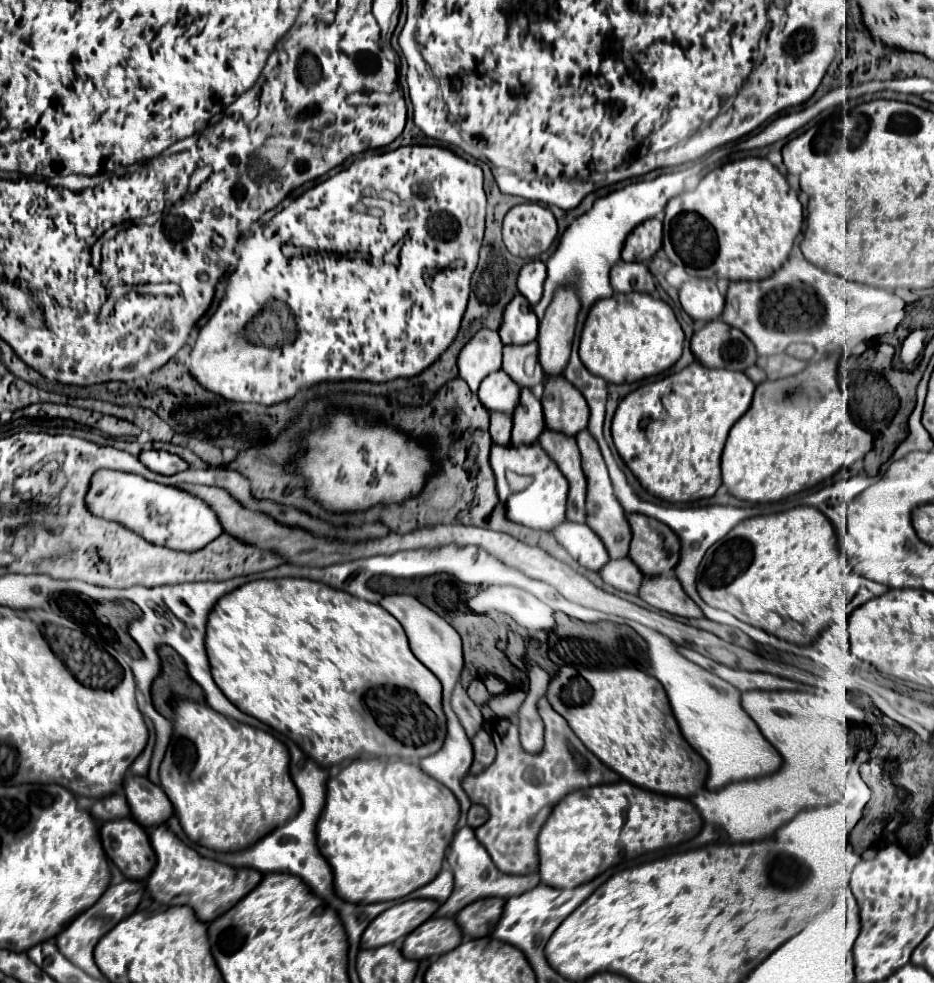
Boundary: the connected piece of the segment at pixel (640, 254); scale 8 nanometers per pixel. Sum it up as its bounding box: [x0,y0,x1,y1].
[621,218,663,262]

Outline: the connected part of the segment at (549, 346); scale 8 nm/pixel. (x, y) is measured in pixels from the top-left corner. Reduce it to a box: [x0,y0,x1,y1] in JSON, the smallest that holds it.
[537,288,579,378]

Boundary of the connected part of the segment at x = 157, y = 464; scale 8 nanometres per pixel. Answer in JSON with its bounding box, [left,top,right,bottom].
[139,450,189,476]

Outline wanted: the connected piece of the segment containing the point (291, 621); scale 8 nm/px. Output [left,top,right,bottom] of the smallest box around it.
[205,578,445,766]

